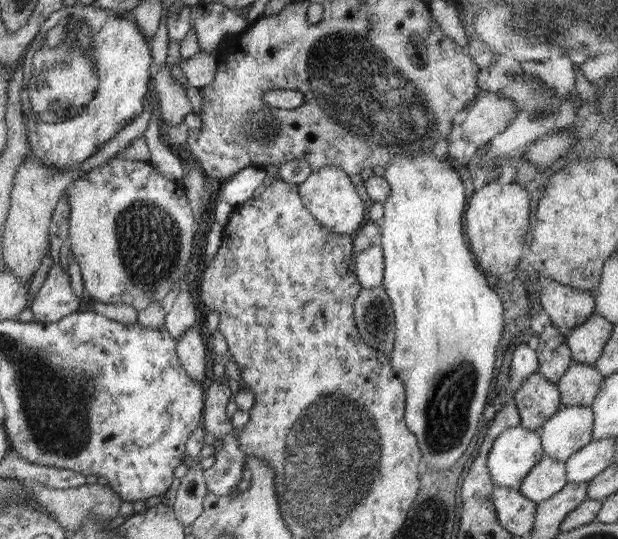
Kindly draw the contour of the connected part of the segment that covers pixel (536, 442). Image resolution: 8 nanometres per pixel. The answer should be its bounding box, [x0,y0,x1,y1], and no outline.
[486,424,543,491]

